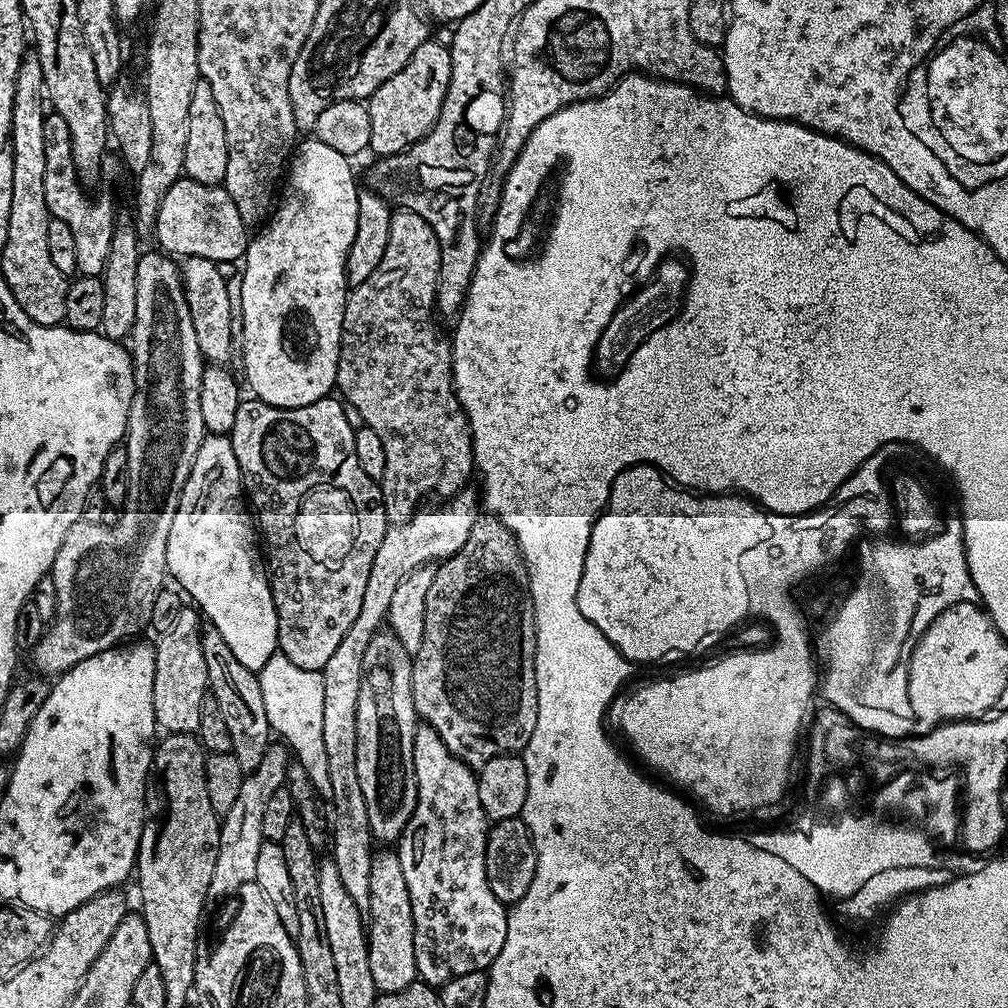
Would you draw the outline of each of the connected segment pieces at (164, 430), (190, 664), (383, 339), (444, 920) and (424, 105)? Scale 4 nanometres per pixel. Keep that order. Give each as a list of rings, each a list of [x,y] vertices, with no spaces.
[[[145,251],[141,255],[137,270],[137,318],[130,335],[136,389],[126,433],[130,486],[122,505],[124,513],[117,518],[116,524],[92,523],[81,519],[70,526],[70,530],[66,530],[66,538],[62,538],[62,546],[54,558],[50,573],[56,591],[56,617],[47,625],[44,636],[30,653],[31,659],[36,659],[35,671],[49,678],[59,677],[78,662],[107,648],[115,648],[121,642],[135,637],[132,636],[135,632],[149,627],[154,598],[158,598],[161,588],[166,584],[166,542],[170,542],[170,525],[174,522],[180,495],[190,480],[190,470],[206,435],[202,410],[198,407],[198,390],[206,361],[198,350],[190,306],[186,306],[180,264],[171,255],[155,251]]]
[[[185,606],[182,614],[178,614],[178,622],[169,632],[163,633],[155,641],[156,661],[154,662],[154,714],[157,725],[165,733],[190,732],[198,730],[198,714],[202,710],[202,698],[209,695],[208,675],[206,674],[206,658],[202,656],[202,616],[195,607]]]
[[[396,210],[393,211],[392,217],[390,218],[390,238],[386,241],[386,254],[382,254],[382,262],[378,262],[378,267],[374,269],[374,274],[370,274],[370,278],[366,278],[366,282],[355,285],[348,293],[348,301],[344,307],[344,317],[342,318],[342,334],[340,335],[340,357],[338,358],[338,370],[336,371],[336,388],[338,389],[339,395],[343,397],[347,403],[353,404],[358,410],[358,414],[362,414],[364,419],[364,427],[374,430],[374,434],[378,434],[378,438],[382,438],[382,446],[386,446],[386,470],[382,474],[382,478],[379,480],[380,493],[382,494],[382,502],[384,503],[384,509],[388,515],[389,525],[394,524],[405,524],[407,520],[415,514],[415,512],[421,507],[420,500],[424,500],[428,495],[433,492],[436,496],[445,496],[445,498],[451,498],[456,495],[457,492],[461,491],[465,487],[464,484],[468,479],[473,479],[474,476],[474,465],[472,463],[472,431],[468,425],[468,419],[466,414],[462,410],[462,406],[458,402],[456,397],[456,385],[452,383],[452,345],[449,337],[443,336],[440,333],[440,328],[436,325],[437,317],[434,313],[437,311],[436,307],[436,294],[440,287],[440,240],[436,237],[436,231],[432,229],[432,221],[427,215],[419,216],[419,211],[416,210]]]
[[[421,723],[414,734],[414,770],[416,771],[416,809],[405,826],[404,833],[400,835],[398,849],[400,848],[400,872],[399,879],[406,882],[406,890],[410,890],[410,906],[414,910],[414,958],[416,959],[416,975],[425,984],[443,986],[455,976],[461,976],[467,972],[478,972],[491,968],[494,958],[502,950],[502,942],[506,942],[506,926],[508,925],[508,912],[506,905],[494,898],[494,890],[490,890],[490,882],[486,874],[486,838],[490,821],[484,815],[482,802],[478,802],[478,776],[469,765],[460,761],[457,756],[446,750],[446,742],[426,723]]]
[[[429,38],[410,54],[410,62],[394,74],[394,78],[386,78],[378,90],[369,96],[366,103],[370,114],[369,149],[377,157],[393,156],[418,142],[432,128],[432,123],[442,110],[442,102],[450,86],[452,73],[452,49],[447,43],[439,44],[435,38]]]

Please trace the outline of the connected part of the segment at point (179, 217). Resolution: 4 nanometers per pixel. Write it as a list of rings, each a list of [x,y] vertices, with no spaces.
[[[181,178],[170,186],[170,190],[166,190],[166,198],[162,198],[162,206],[158,206],[154,240],[173,257],[197,256],[227,266],[231,260],[243,261],[249,239],[249,225],[244,223],[242,214],[238,214],[234,198],[230,198],[219,184],[203,184]]]

